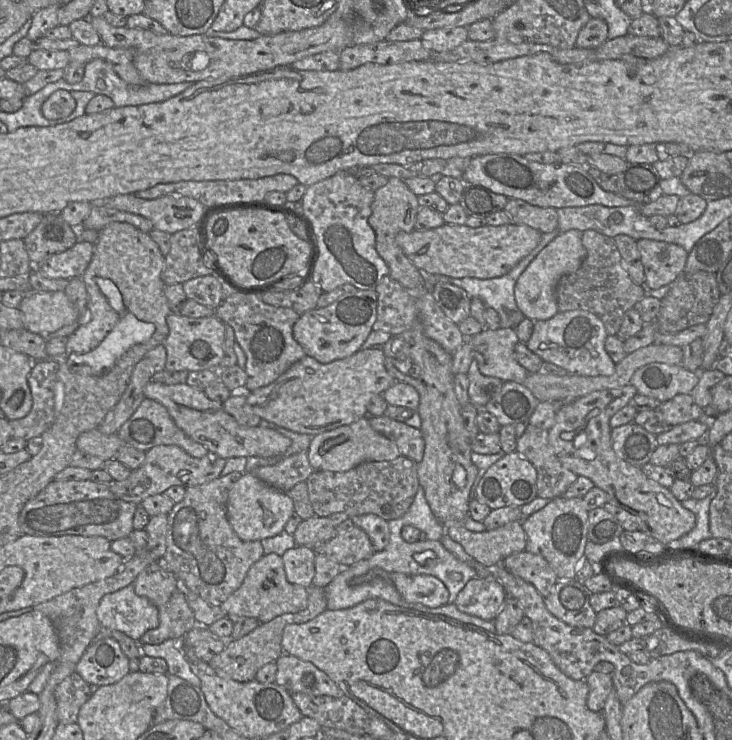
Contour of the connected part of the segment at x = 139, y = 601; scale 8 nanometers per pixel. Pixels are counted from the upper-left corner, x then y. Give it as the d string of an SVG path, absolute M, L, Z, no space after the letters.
M134 584L104 595L97 608L102 628L117 630L140 641L148 630L159 625L158 608L135 593Z

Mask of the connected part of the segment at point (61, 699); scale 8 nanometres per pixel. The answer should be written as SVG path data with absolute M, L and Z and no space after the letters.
M76 671L66 677L55 690L59 723L77 723L80 709L91 695L90 684Z

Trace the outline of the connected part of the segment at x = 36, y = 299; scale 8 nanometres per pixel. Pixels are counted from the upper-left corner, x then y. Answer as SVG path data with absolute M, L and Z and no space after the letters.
M64 291L26 293L19 309L24 328L44 337L78 321L78 312Z

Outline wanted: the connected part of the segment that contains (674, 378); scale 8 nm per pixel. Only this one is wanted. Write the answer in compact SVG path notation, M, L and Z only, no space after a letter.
M650 363L634 372L630 384L636 388L637 393L665 402L678 394L690 394L698 381L699 372L692 372L682 365Z

